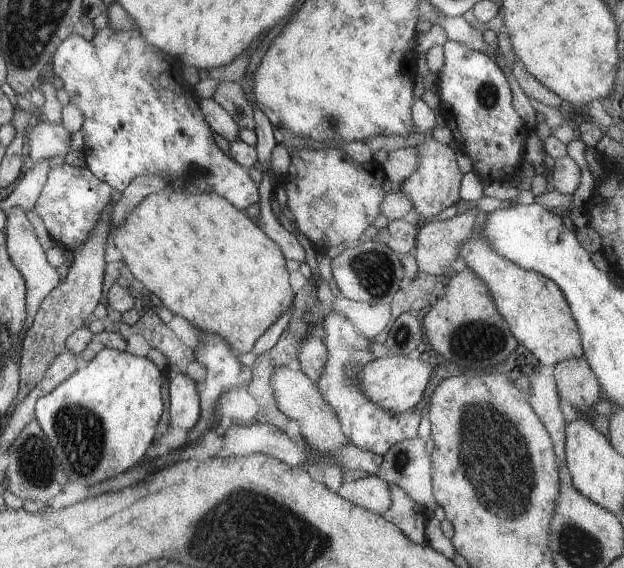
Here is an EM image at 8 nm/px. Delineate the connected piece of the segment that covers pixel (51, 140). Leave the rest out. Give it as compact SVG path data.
M43 118L31 131L29 155L34 164L44 159L50 161L56 155L66 155L70 151L70 134L64 130L62 122L57 125Z

